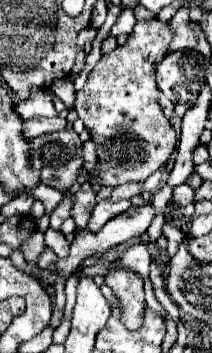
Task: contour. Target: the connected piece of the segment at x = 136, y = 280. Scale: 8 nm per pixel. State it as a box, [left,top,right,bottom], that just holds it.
[104,265,144,331]

